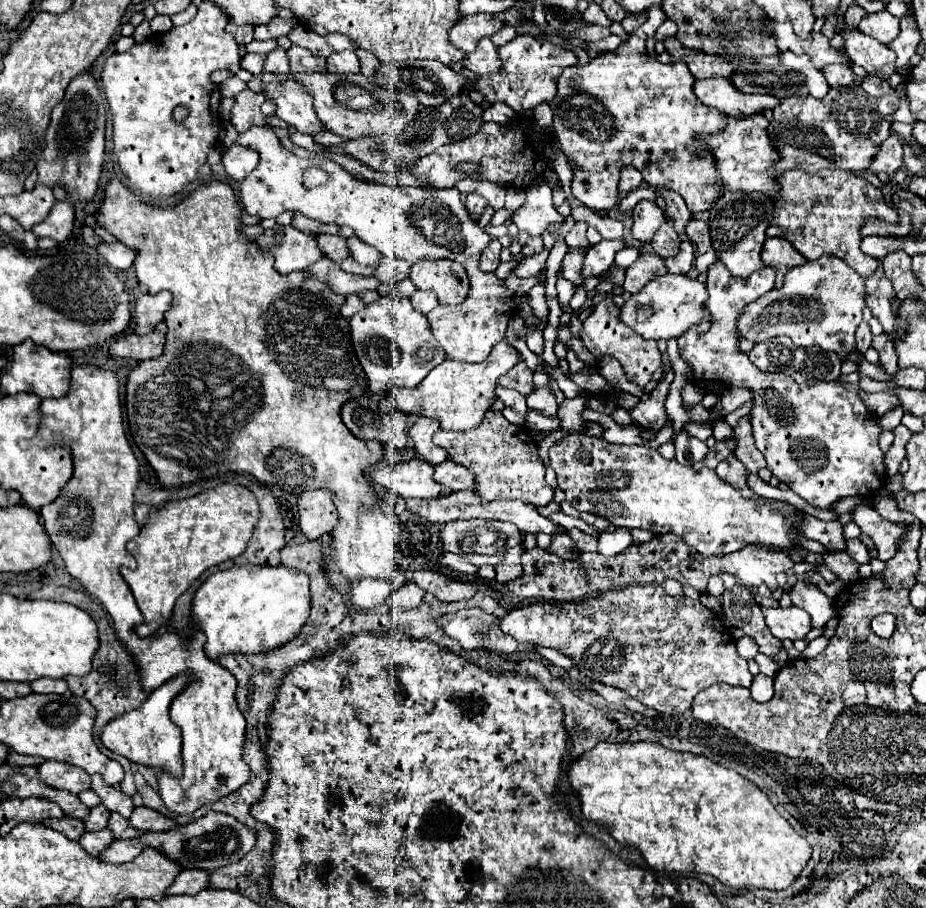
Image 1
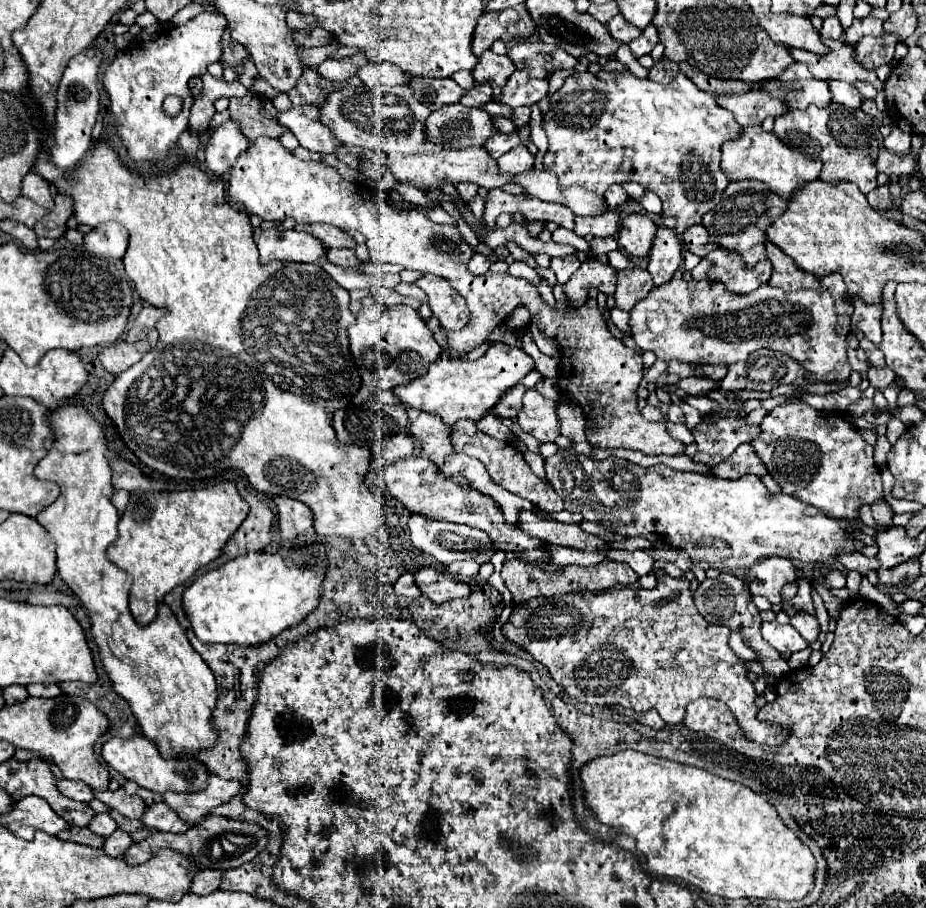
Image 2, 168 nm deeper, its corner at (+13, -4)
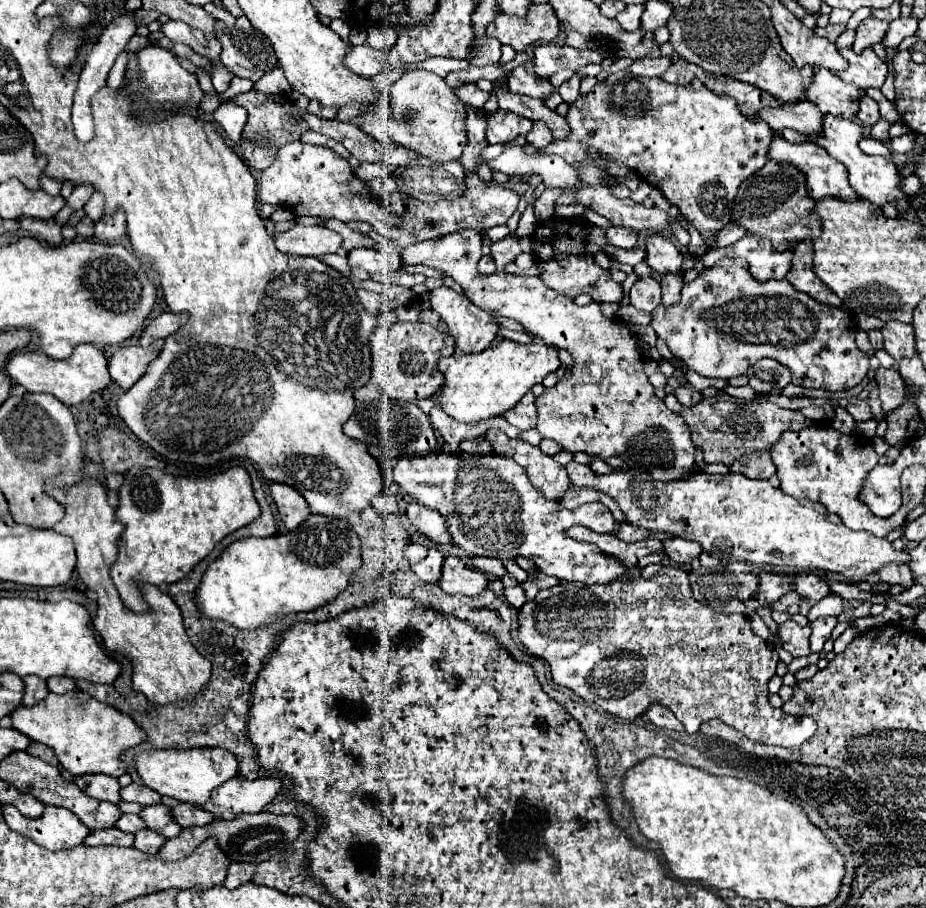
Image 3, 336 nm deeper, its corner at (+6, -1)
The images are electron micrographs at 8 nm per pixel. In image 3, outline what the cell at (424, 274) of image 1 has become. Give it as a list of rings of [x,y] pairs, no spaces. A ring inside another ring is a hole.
[[[448,286],[432,290],[430,304],[454,334],[456,348],[466,354],[486,350],[498,332],[498,324],[490,314],[484,314],[484,310],[476,308],[464,294]]]

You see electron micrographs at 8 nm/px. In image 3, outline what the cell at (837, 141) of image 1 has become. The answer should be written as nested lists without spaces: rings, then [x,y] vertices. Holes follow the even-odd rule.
[[[824,114],[822,118],[822,132],[816,134],[810,142],[814,142],[816,146],[828,150],[834,158],[838,158],[840,162],[846,164],[848,174],[852,178],[852,188],[858,192],[860,198],[882,206],[886,202],[896,202],[900,212],[906,212],[910,208],[910,198],[906,198],[906,194],[900,192],[900,176],[898,176],[898,168],[894,166],[894,162],[886,160],[884,156],[868,156],[860,150],[858,142],[864,138],[864,128],[852,120],[834,116],[834,114]]]

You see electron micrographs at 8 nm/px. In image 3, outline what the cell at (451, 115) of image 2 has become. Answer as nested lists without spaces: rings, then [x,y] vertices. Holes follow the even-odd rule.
[[[500,108],[492,114],[486,114],[486,124],[486,138],[490,144],[512,142],[518,134],[528,134],[528,130],[532,128],[532,120]]]

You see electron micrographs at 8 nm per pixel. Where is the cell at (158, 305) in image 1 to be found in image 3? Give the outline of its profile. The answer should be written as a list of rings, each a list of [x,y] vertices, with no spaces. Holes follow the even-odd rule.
[[[162,312],[162,314],[158,314],[154,320],[150,320],[146,324],[146,328],[144,328],[142,336],[140,336],[140,346],[146,348],[154,340],[170,336],[172,332],[176,332],[186,322],[186,318],[188,318],[186,312],[182,312],[182,314],[174,314],[174,312]]]

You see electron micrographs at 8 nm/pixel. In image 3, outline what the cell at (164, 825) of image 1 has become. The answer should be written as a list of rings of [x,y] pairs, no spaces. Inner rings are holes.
[[[178,804],[172,808],[172,818],[178,826],[188,828],[188,826],[204,826],[208,822],[214,820],[212,814],[206,814],[204,810],[200,810],[194,804]]]

